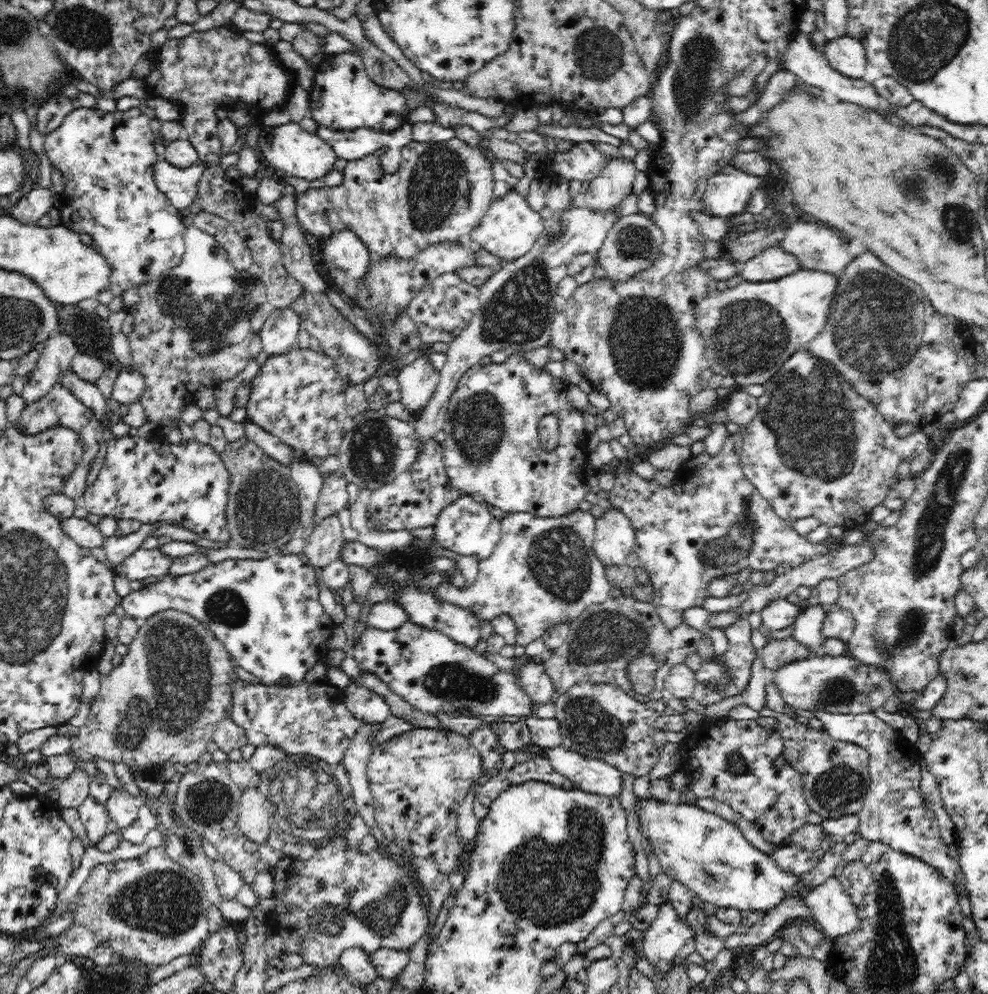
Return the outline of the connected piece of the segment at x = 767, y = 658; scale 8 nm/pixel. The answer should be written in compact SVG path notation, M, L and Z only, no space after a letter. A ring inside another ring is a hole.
M776 639L771 643L766 643L764 647L758 650L764 667L770 671L776 672L785 664L792 661L802 660L811 656L808 647L796 643L796 639Z

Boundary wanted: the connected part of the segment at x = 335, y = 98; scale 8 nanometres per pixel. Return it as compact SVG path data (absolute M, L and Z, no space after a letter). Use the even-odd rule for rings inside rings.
M354 51L329 55L314 66L314 84L309 90L310 110L317 124L332 130L356 130L368 127L377 131L392 130L409 122L408 103L404 94L377 85L368 77L362 57Z

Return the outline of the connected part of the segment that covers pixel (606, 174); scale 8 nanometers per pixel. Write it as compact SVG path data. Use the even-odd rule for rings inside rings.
M621 156L611 159L606 168L590 181L584 198L588 209L598 212L614 211L630 193L636 178L634 161L626 162Z

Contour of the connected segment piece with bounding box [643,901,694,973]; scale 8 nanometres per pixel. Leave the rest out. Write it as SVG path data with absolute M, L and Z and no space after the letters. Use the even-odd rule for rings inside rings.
M667 901L658 907L658 914L652 921L652 924L643 931L643 937L644 957L648 959L650 965L656 968L657 973L663 973L673 968L671 966L672 960L679 952L678 950L688 942L688 939L694 938L694 931L679 917L674 905L670 901Z

